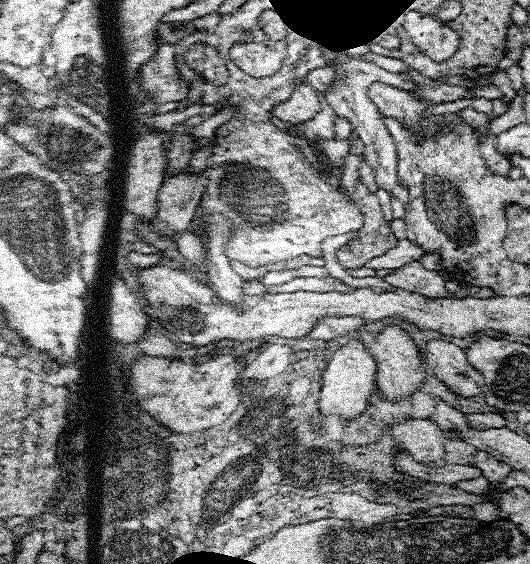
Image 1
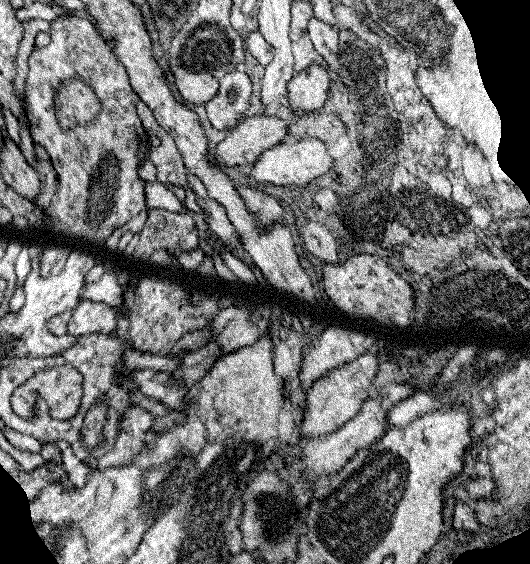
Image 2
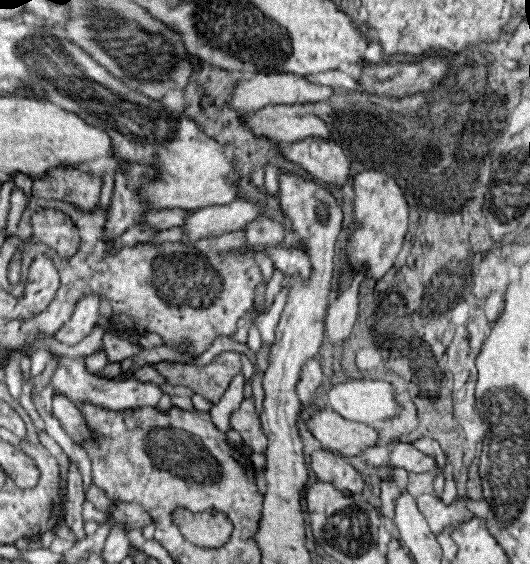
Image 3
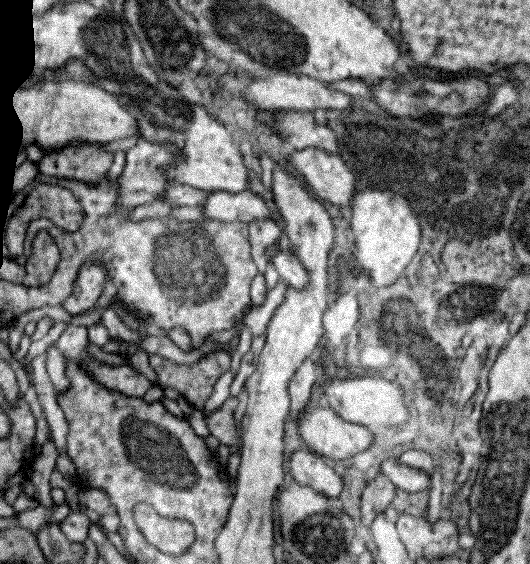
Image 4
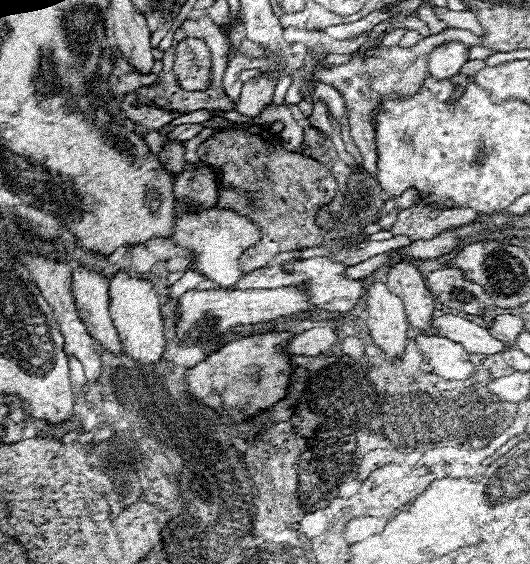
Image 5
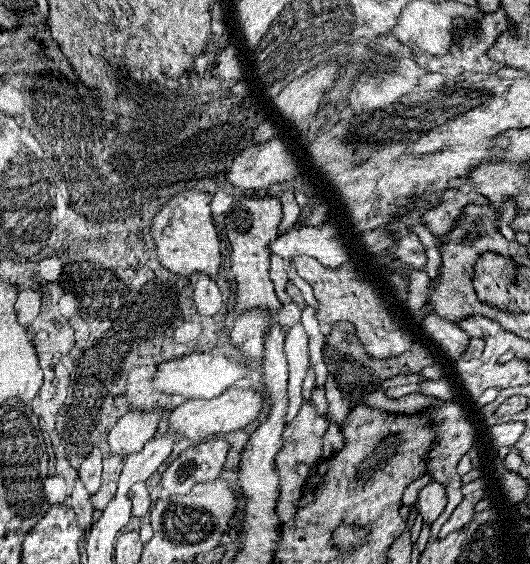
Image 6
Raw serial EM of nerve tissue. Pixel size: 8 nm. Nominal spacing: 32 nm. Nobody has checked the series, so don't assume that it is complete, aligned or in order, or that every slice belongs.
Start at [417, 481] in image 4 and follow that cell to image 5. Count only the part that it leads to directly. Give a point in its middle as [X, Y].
[448, 360]

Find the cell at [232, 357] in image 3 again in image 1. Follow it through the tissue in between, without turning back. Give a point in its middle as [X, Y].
[375, 239]

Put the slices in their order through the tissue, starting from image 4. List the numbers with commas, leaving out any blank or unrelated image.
4, 3, 1, 2, 6, 5

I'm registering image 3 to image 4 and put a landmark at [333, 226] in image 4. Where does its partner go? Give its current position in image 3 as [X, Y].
[342, 208]

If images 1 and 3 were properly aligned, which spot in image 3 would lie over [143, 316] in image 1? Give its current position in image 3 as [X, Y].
[324, 180]

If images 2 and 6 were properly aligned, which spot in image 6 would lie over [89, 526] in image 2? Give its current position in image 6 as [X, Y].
[528, 164]

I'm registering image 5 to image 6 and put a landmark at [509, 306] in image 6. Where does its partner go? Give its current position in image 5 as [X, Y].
[211, 63]

